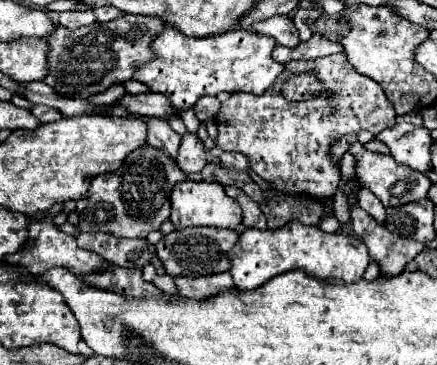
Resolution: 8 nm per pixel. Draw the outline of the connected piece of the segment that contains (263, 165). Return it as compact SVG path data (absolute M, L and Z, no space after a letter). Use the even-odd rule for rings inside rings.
M331 54L325 58L315 58L315 60L299 60L299 62L289 62L283 72L277 76L275 84L267 88L267 92L255 96L255 94L231 94L227 102L221 104L221 110L217 114L217 144L223 150L233 150L241 152L247 156L251 170L261 176L265 182L269 182L277 192L285 194L309 194L313 198L331 198L339 186L341 174L339 174L339 164L331 162L327 150L329 144L335 138L341 138L345 134L357 134L359 130L369 130L373 136L377 136L381 130L389 128L395 124L395 110L391 102L387 100L385 92L381 90L375 80L369 80L367 76L355 72L351 64L347 62L347 56L341 54ZM301 72L315 72L321 80L321 84L333 92L331 100L325 98L313 98L307 102L287 102L281 96L281 86L291 74L301 74Z

